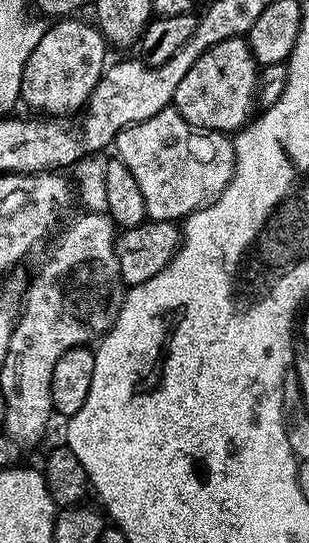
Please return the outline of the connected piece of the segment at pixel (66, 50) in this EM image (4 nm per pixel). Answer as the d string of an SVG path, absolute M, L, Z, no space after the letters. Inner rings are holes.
M64 16L53 22L56 23L45 29L42 40L36 42L34 52L30 52L24 71L20 73L20 97L23 105L33 106L36 109L33 111L41 115L72 116L83 111L88 105L88 97L94 92L98 80L104 75L106 69L104 57L107 56L109 47L104 41L103 34L100 33L99 26L91 21L83 22L80 16Z

